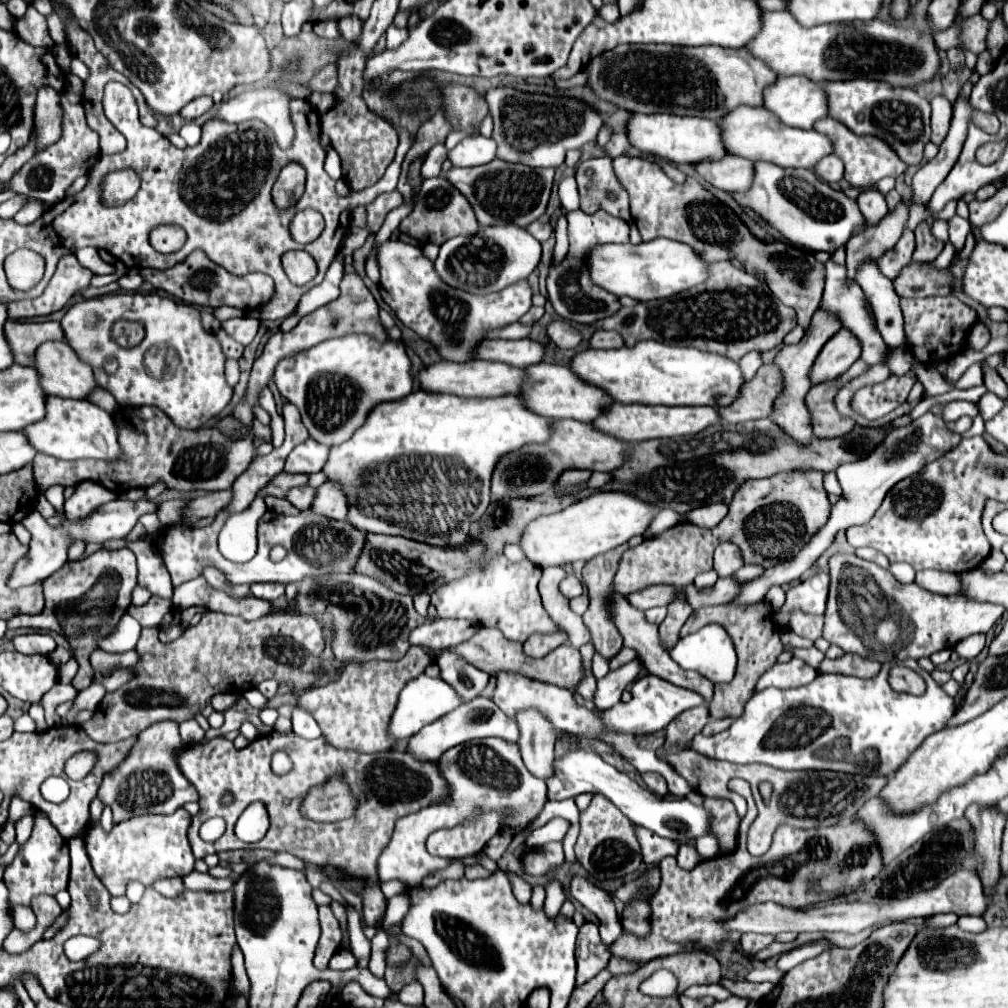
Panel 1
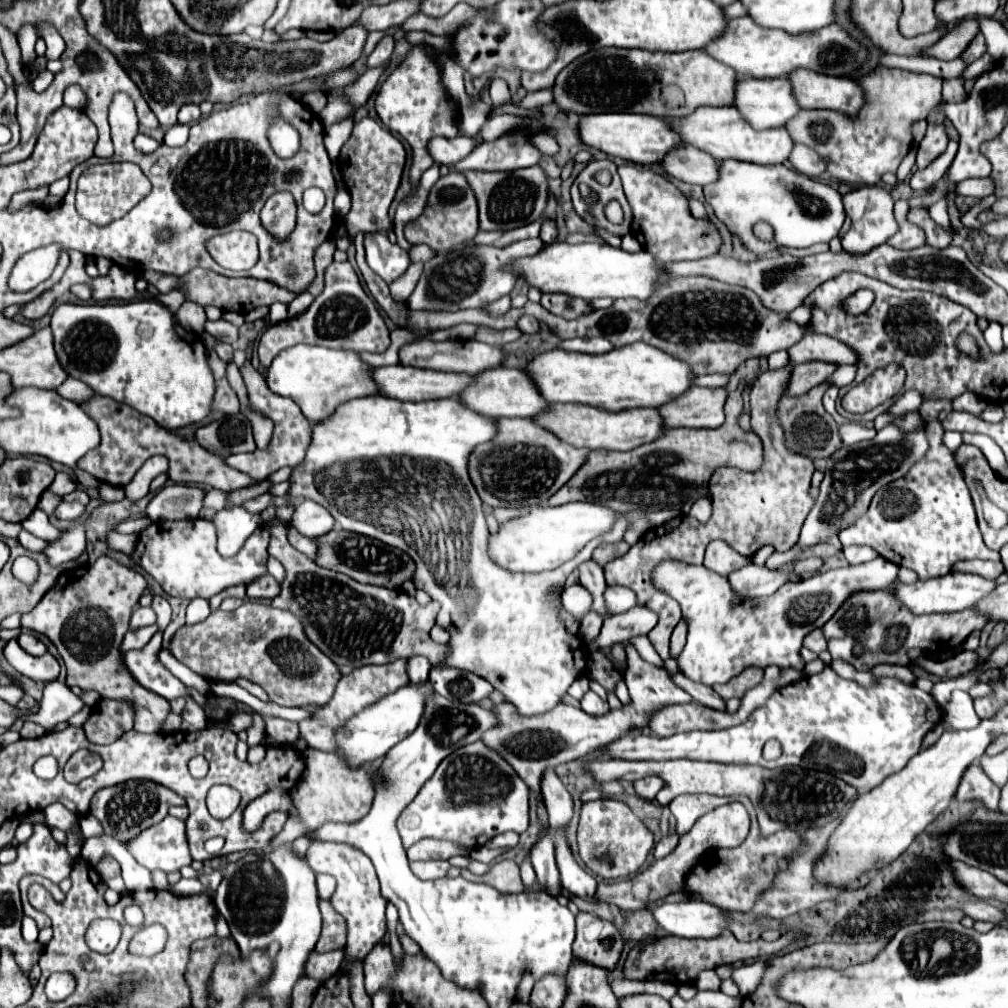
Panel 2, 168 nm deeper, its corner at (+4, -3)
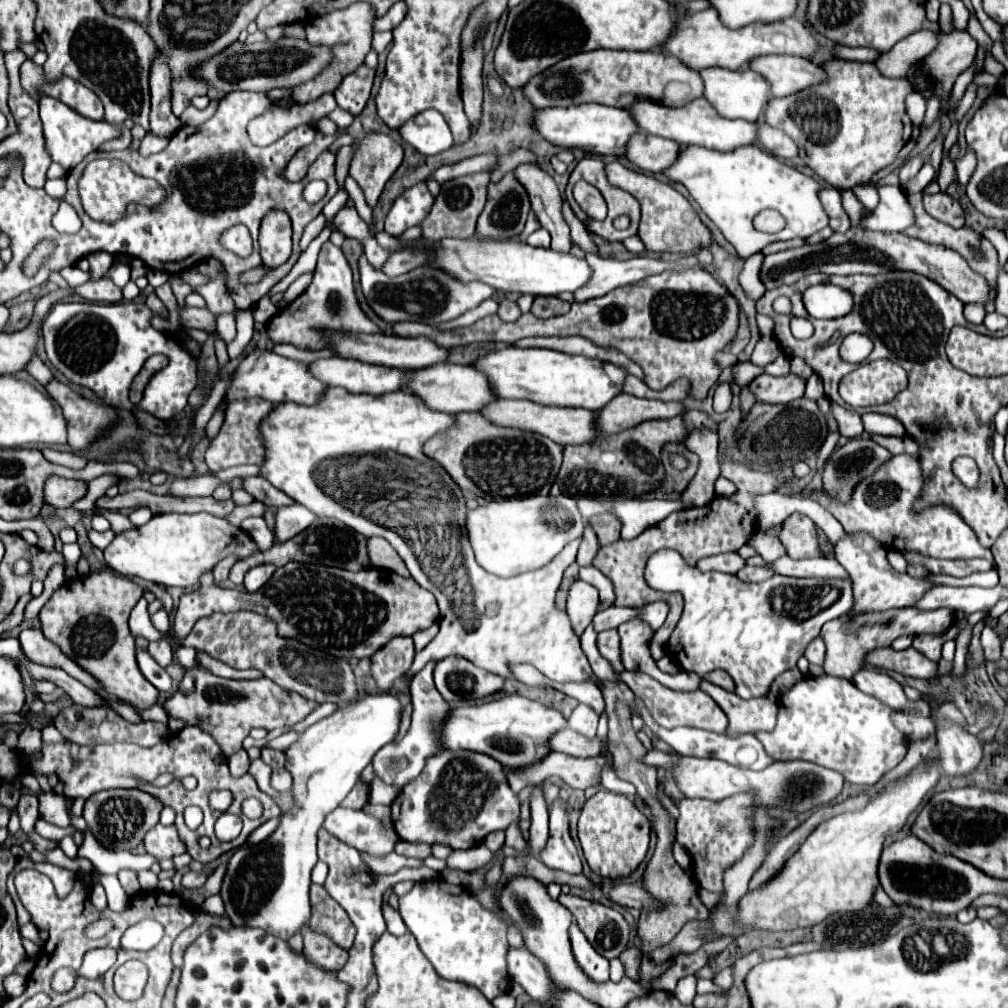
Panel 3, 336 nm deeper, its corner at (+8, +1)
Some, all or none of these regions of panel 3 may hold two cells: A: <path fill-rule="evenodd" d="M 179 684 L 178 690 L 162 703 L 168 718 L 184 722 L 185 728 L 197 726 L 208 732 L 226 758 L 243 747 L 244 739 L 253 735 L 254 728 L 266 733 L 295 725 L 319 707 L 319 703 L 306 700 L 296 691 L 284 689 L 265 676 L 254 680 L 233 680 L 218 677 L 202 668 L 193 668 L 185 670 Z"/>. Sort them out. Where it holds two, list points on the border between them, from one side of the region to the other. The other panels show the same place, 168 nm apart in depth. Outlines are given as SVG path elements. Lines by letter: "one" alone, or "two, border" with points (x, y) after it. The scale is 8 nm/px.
A: one

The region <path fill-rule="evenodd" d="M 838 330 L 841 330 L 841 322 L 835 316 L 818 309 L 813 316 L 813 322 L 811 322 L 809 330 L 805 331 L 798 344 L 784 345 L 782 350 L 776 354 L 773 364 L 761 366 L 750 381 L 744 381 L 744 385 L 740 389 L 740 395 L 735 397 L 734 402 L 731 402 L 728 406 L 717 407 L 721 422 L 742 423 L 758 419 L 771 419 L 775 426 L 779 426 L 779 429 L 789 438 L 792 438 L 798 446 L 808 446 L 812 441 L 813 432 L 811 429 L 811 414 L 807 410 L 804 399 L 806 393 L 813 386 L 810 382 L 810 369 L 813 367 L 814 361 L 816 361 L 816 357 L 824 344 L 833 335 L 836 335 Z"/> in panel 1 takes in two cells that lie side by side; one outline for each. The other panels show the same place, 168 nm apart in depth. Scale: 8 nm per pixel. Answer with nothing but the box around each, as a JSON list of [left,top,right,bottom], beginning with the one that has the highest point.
[[769,309,841,446],[717,364,783,422]]

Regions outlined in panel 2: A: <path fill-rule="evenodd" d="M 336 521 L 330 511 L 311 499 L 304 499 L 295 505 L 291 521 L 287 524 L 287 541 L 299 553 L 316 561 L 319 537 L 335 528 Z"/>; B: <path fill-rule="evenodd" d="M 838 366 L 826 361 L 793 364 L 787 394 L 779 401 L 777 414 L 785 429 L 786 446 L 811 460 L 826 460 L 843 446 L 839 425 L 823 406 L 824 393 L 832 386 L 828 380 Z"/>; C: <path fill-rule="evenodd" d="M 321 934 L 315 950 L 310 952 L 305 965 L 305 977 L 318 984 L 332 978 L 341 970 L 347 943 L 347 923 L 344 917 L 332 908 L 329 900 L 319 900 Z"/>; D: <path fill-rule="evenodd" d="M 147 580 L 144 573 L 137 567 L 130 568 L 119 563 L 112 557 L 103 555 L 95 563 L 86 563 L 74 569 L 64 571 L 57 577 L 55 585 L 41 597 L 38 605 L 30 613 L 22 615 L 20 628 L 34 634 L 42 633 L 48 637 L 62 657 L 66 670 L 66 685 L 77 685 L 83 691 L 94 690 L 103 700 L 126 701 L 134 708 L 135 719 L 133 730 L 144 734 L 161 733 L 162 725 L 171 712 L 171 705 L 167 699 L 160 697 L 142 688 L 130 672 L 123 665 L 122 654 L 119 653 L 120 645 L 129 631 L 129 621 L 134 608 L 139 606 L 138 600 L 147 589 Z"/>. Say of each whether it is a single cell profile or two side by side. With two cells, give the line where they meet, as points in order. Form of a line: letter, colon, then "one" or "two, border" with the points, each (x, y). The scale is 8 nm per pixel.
A: two, border (288, 523), (291, 523), (303, 534), (318, 538)
B: two, border (827, 381), (816, 384), (801, 395), (786, 394)
C: two, border (314, 950), (320, 952), (334, 949), (344, 950)
D: one

